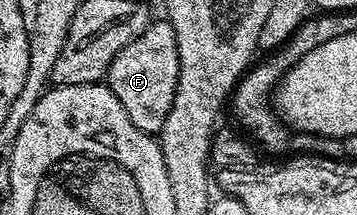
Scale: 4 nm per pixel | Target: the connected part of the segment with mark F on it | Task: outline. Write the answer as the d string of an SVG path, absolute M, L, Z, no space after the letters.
M159 19L149 25L135 41L128 43L128 47L124 47L116 59L112 59L104 81L110 86L112 95L120 99L120 107L128 111L128 119L132 119L140 131L158 135L164 127L164 119L168 119L168 111L176 95L179 71L176 35L169 21Z

